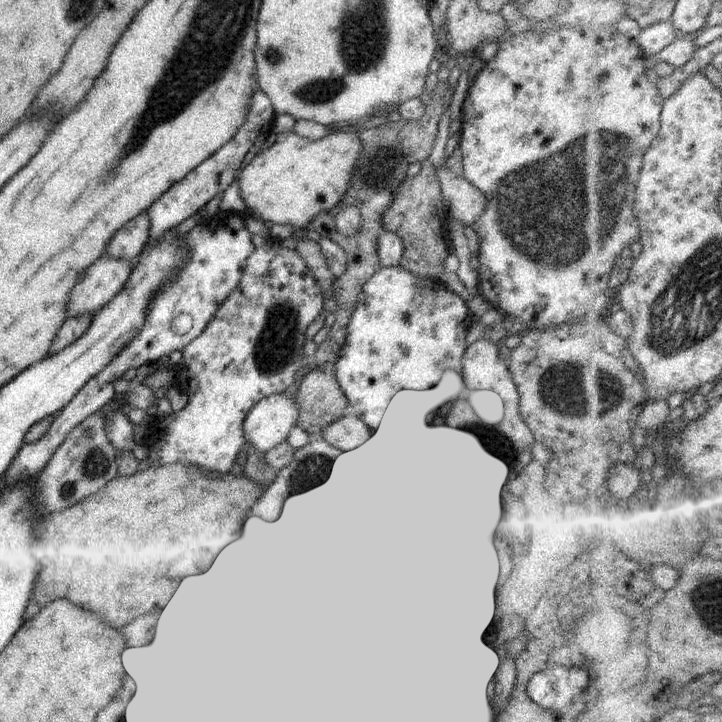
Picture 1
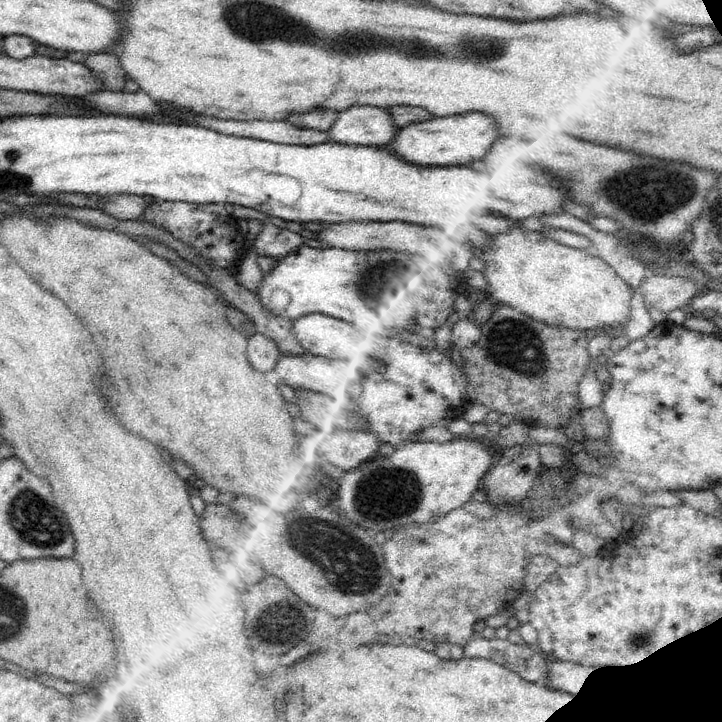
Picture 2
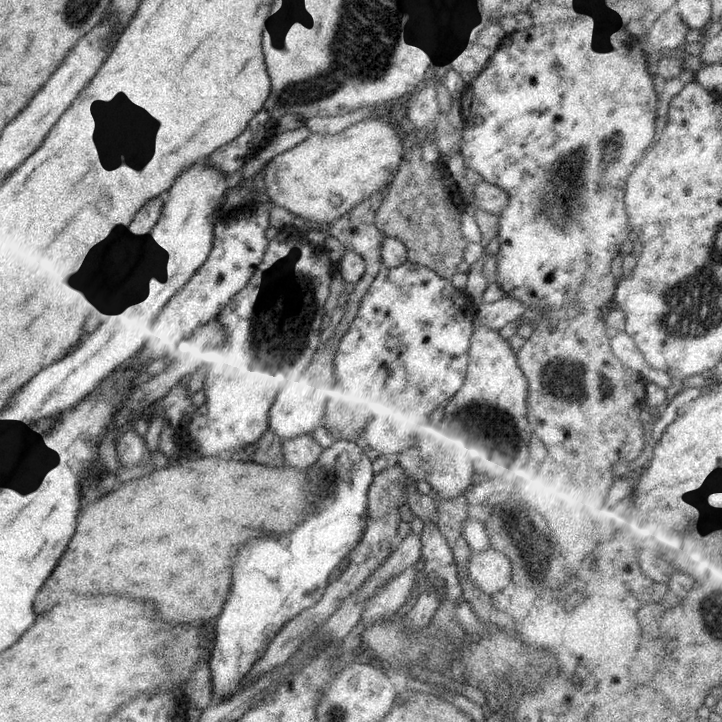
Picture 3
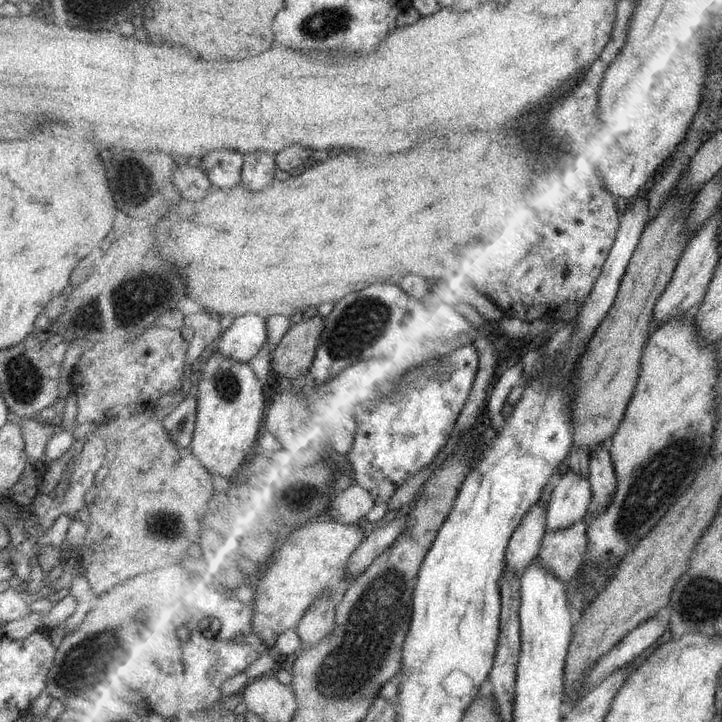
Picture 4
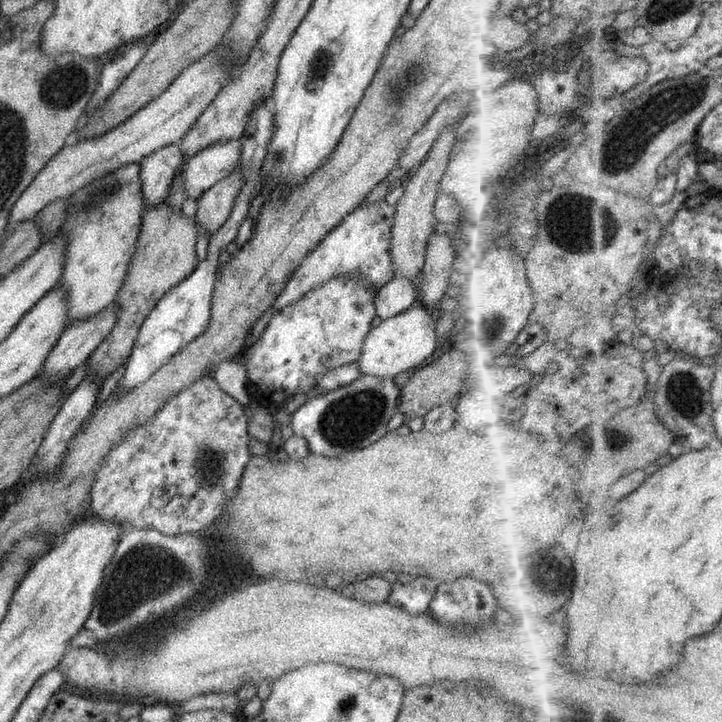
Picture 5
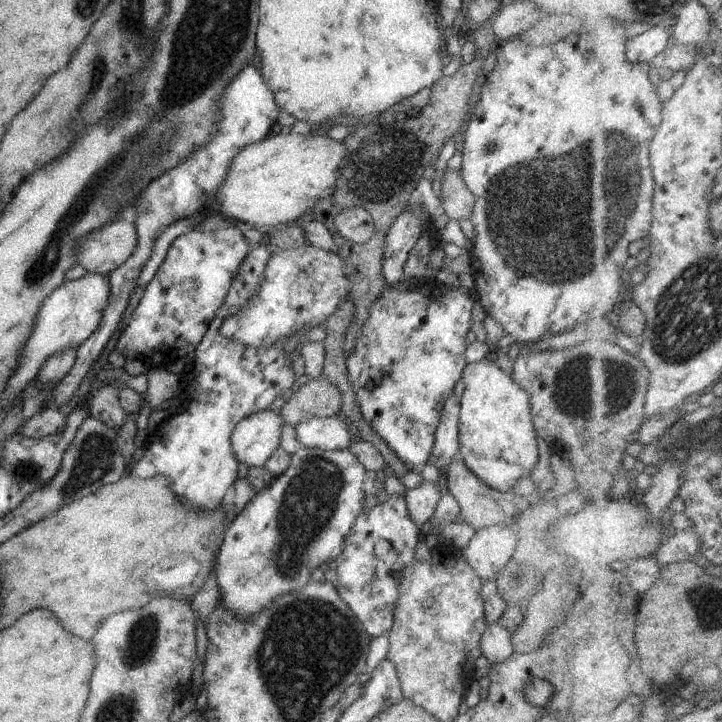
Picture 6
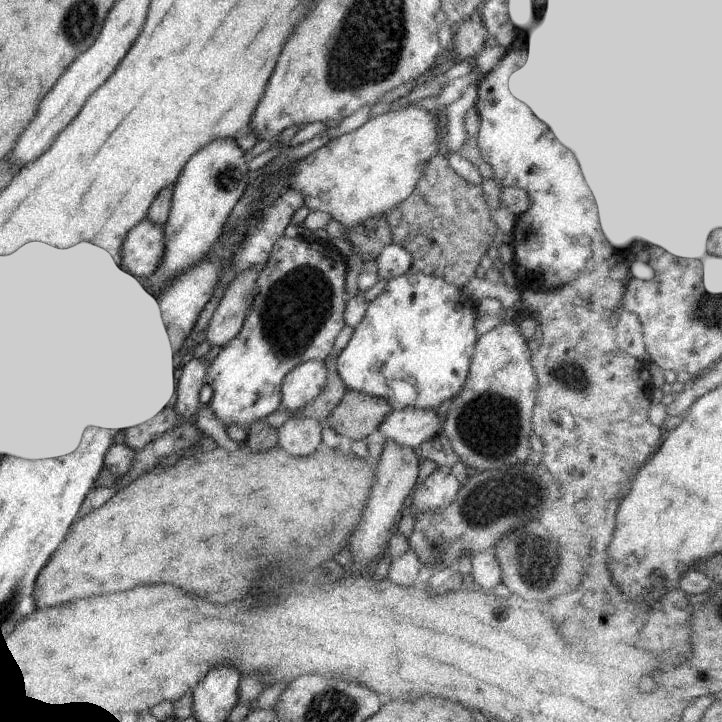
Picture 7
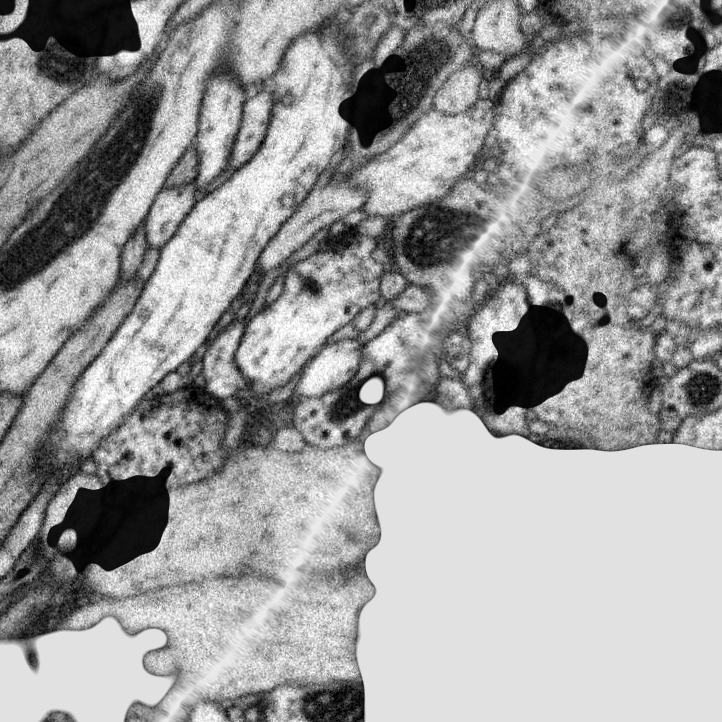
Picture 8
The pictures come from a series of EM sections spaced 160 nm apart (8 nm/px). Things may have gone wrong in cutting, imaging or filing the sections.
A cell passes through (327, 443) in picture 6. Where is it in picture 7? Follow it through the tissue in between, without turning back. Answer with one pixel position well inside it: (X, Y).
(411, 428)

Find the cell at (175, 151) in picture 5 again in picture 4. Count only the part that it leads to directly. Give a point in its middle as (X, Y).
(602, 476)

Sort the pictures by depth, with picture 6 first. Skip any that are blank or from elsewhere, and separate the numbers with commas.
6, 1, 3, 7, 2, 8, 4, 5

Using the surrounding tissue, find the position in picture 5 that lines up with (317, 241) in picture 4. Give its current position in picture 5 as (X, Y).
(380, 501)

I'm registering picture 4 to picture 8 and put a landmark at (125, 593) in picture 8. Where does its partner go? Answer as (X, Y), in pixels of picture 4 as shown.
(549, 111)

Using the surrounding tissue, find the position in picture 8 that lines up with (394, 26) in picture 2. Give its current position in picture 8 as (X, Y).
(84, 161)

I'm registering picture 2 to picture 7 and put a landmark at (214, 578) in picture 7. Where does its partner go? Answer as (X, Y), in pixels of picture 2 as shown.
(95, 353)

